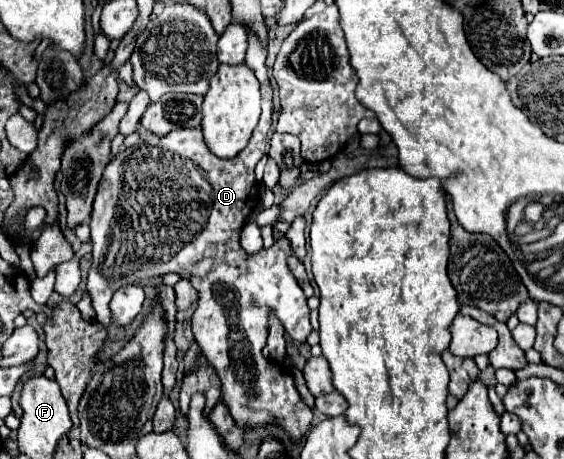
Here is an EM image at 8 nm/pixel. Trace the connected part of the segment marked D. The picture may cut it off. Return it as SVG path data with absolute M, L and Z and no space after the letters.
M248 37L248 51L246 51L246 65L256 73L256 79L260 81L260 89L262 89L262 115L252 137L250 137L250 143L246 145L246 149L242 149L242 153L238 157L232 157L232 159L220 159L220 157L214 157L214 153L210 153L206 149L206 143L204 143L204 137L202 137L202 131L200 129L176 129L164 137L152 137L150 141L142 141L130 149L124 149L118 153L118 157L114 161L110 161L104 169L104 175L100 179L100 185L98 185L98 193L96 193L96 199L94 199L94 209L92 209L92 219L90 219L90 229L92 229L92 267L88 271L88 279L86 279L86 291L88 295L92 297L92 307L96 311L96 321L102 323L102 325L110 325L110 309L108 309L108 303L112 299L112 295L120 289L120 287L126 287L126 285L136 285L138 281L144 281L144 279L152 279L152 277L158 277L158 275L166 275L166 273L178 273L180 277L192 281L192 285L196 287L198 295L200 295L200 303L198 303L198 309L196 313L192 315L192 333L194 333L194 339L196 343L200 345L202 353L208 357L210 365L216 369L216 373L220 375L220 381L222 381L222 401L230 407L230 415L234 417L234 421L238 421L238 425L242 427L250 427L250 425L264 425L272 419L278 419L280 425L292 435L292 439L300 439L308 429L310 429L310 421L312 421L312 411L306 403L302 403L296 387L294 387L294 379L290 375L288 369L280 369L278 365L272 365L264 355L262 355L262 349L266 345L266 337L268 337L268 319L270 319L270 313L274 313L284 329L290 333L290 339L296 341L296 343L304 343L306 337L312 333L312 325L310 325L310 309L306 305L306 295L302 291L302 287L298 285L298 281L294 279L294 275L290 273L286 261L288 257L292 255L292 247L290 247L290 241L286 237L280 237L270 249L262 249L258 253L246 253L240 245L240 233L242 233L242 227L246 225L250 213L258 207L260 203L260 197L258 197L258 185L256 185L256 179L254 179L254 167L256 163L260 161L260 157L268 153L267 147L267 135L268 129L270 129L270 117L272 117L272 85L268 81L268 75L266 75L266 67L264 67L264 61L266 61L266 49L262 49L256 41L256 37Z

